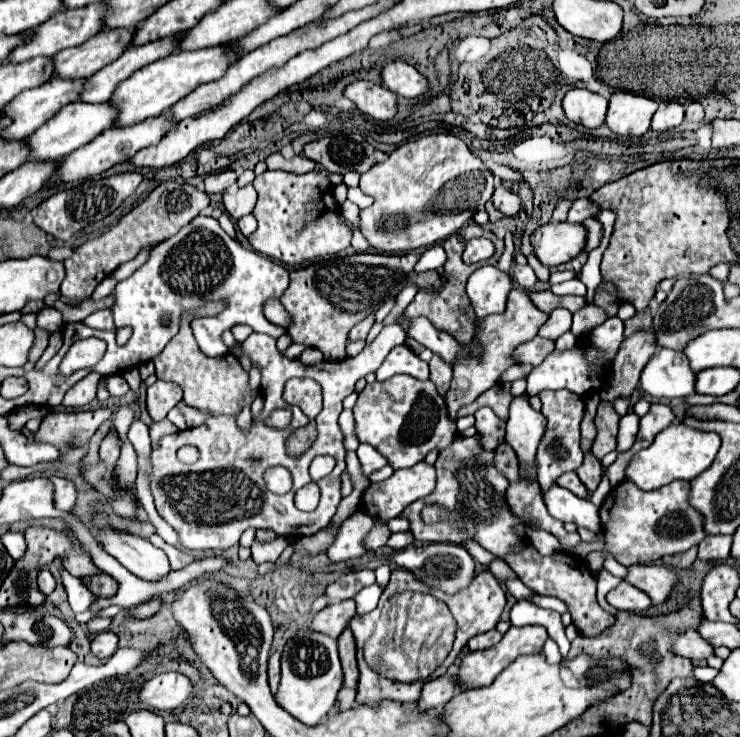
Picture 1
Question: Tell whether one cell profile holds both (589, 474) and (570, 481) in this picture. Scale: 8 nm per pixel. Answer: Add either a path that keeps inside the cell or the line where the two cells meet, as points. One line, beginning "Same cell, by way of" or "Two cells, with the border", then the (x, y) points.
Two cells, with the border (576, 472), (576, 474), (579, 476), (579, 479), (581, 479), (581, 481), (583, 482), (583, 485), (585, 485), (585, 487), (588, 489), (587, 498)

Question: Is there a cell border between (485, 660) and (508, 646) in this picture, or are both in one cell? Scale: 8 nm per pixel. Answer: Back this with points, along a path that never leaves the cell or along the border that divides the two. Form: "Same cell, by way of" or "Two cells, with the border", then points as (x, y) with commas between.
Same cell, by way of (487, 669)

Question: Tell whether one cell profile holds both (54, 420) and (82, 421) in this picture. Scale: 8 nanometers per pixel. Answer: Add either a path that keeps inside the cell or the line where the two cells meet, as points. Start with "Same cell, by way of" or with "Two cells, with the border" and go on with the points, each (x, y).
Same cell, by way of (67, 426)

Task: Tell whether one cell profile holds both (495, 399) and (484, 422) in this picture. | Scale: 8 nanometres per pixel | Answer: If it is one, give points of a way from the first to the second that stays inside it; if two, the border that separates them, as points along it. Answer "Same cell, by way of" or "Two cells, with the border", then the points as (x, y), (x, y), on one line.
Two cells, with the border (474, 415), (475, 412), (481, 409), (482, 407), (489, 407), (489, 409), (493, 409), (497, 417), (501, 418), (502, 420), (506, 420)

